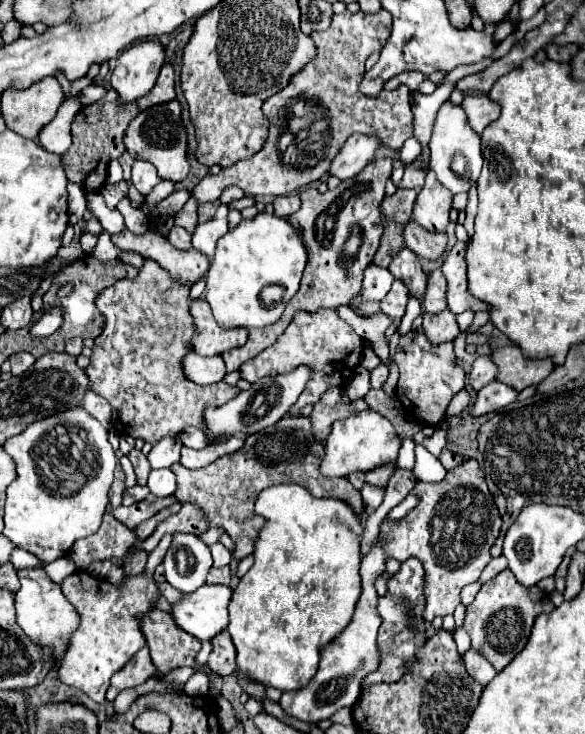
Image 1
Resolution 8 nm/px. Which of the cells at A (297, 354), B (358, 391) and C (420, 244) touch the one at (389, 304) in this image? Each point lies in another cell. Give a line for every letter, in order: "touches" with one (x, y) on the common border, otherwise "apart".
A: apart
B: apart
C: apart

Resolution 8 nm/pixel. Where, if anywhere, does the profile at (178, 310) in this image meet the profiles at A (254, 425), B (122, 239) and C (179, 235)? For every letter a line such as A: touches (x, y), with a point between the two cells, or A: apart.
A: touches (216, 406)
B: touches (167, 272)
C: apart

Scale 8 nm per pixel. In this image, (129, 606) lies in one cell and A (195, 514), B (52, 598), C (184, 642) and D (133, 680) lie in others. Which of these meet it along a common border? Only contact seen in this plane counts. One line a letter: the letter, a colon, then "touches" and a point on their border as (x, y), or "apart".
A: touches (159, 542)
B: touches (75, 628)
C: touches (140, 625)
D: touches (120, 669)

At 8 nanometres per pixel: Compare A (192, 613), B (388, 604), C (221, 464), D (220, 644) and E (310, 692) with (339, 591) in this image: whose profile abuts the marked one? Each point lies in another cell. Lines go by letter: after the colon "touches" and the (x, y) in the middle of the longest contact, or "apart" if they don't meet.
A: touches (228, 609)
B: apart
C: touches (311, 493)
D: touches (234, 647)
E: touches (338, 635)

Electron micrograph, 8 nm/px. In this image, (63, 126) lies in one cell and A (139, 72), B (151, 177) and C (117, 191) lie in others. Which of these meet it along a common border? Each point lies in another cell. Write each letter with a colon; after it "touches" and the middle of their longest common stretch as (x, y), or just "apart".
A: apart
B: apart
C: apart

